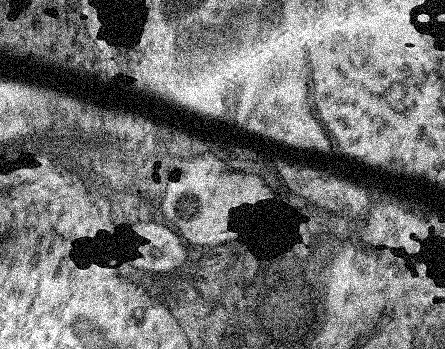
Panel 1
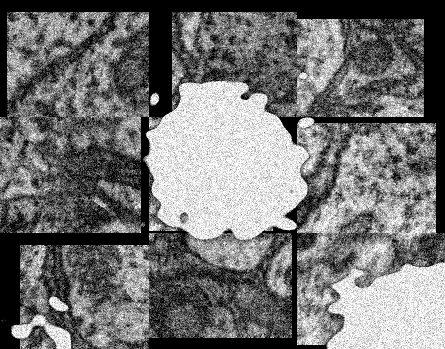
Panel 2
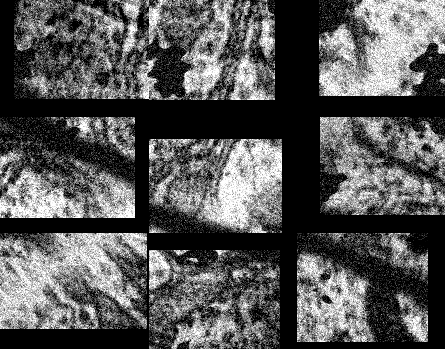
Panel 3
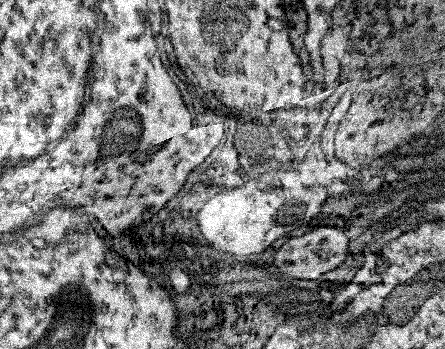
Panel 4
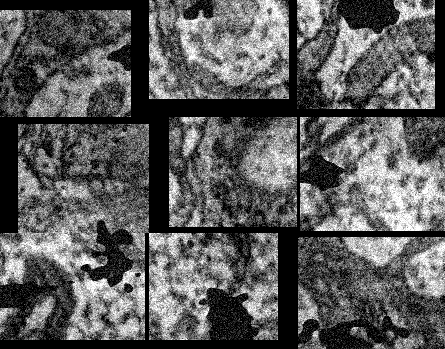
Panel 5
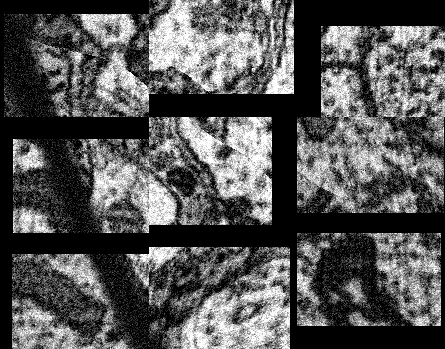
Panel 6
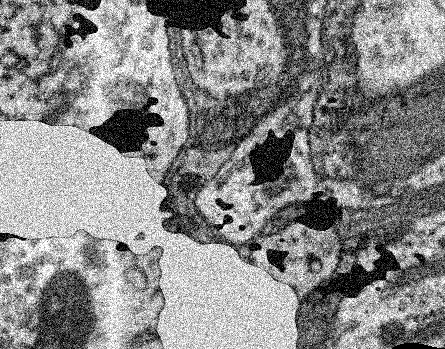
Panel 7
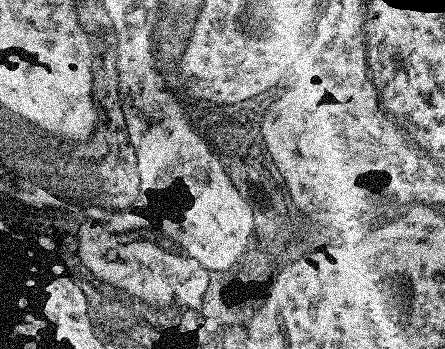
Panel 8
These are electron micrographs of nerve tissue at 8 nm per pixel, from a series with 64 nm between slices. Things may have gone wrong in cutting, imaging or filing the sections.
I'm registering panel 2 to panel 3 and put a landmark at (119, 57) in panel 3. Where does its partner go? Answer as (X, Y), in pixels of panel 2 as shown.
(198, 61)

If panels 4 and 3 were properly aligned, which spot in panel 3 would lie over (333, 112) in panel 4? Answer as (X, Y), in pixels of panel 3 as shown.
(110, 129)

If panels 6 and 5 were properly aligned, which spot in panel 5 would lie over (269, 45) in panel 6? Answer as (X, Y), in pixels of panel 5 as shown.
(173, 34)

